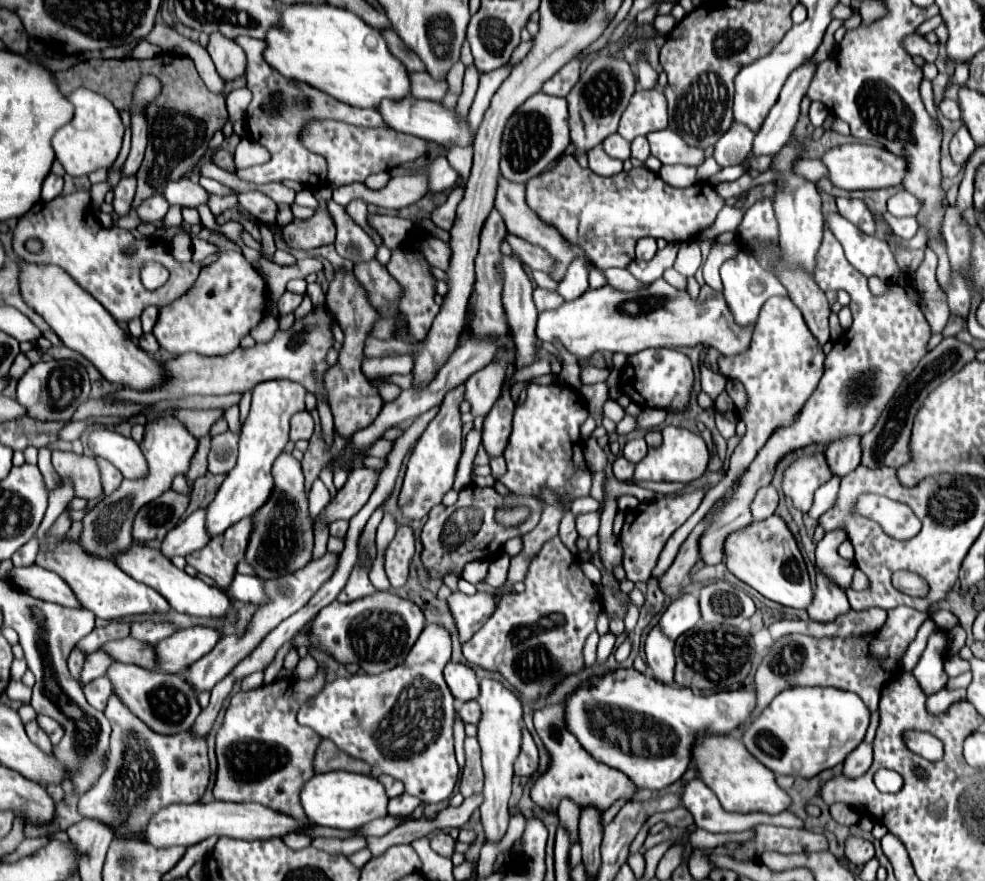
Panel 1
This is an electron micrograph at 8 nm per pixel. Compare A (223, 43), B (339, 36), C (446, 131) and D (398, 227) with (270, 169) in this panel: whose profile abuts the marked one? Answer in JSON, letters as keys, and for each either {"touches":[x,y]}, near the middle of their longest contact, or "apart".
{"A":{"touches":[244,53]},"B":{"touches":[308,84]},"C":{"touches":[380,115]},"D":"apart"}

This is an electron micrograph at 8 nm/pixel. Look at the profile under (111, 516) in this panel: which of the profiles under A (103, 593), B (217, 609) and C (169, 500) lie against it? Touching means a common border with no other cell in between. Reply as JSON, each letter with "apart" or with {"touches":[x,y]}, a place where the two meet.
{"A":{"touches":[93,553]},"B":{"touches":[124,550]},"C":{"touches":[142,506]}}

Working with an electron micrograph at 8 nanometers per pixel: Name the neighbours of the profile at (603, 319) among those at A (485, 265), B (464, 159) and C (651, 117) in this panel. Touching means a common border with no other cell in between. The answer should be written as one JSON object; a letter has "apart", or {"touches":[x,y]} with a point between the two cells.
{"A":"apart","B":"apart","C":"apart"}

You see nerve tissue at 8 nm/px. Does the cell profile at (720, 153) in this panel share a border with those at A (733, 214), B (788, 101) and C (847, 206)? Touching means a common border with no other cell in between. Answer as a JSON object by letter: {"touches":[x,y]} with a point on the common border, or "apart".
{"A":"apart","B":{"touches":[752,142]},"C":"apart"}

